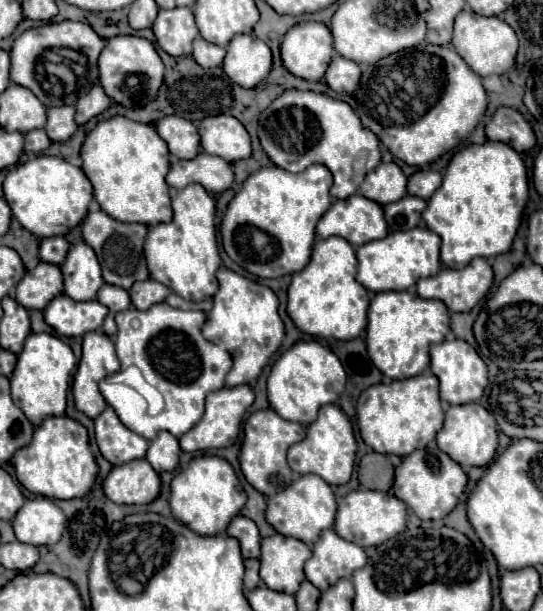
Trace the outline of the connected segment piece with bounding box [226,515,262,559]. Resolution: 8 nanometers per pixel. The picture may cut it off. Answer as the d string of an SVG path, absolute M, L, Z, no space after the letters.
M236 515L228 525L228 535L236 537L242 545L242 557L260 557L260 531L256 523L244 515Z

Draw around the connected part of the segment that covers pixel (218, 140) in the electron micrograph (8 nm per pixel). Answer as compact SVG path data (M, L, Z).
M214 115L200 123L200 145L210 155L220 155L228 161L246 159L252 153L250 135L244 125L232 115Z

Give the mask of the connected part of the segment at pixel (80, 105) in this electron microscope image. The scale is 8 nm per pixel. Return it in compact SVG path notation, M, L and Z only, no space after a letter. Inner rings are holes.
M94 85L84 97L78 99L76 103L76 123L82 125L86 123L88 119L100 115L102 111L106 111L110 107L112 99L106 95L106 91L102 89L102 85Z

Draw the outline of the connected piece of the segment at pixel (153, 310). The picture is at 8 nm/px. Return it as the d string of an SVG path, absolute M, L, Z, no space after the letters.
M156 303L146 311L130 307L116 315L118 335L114 339L114 345L122 367L136 365L142 371L144 379L154 385L166 401L164 411L152 417L146 411L144 397L140 397L136 391L128 395L128 389L124 385L110 385L108 381L100 381L100 391L106 403L114 407L120 421L130 431L136 431L148 441L164 429L180 437L184 435L184 431L192 429L204 415L206 395L224 387L226 373L232 367L232 355L228 349L208 341L202 335L202 325L206 323L206 319L206 311L180 311L170 307L168 303Z

